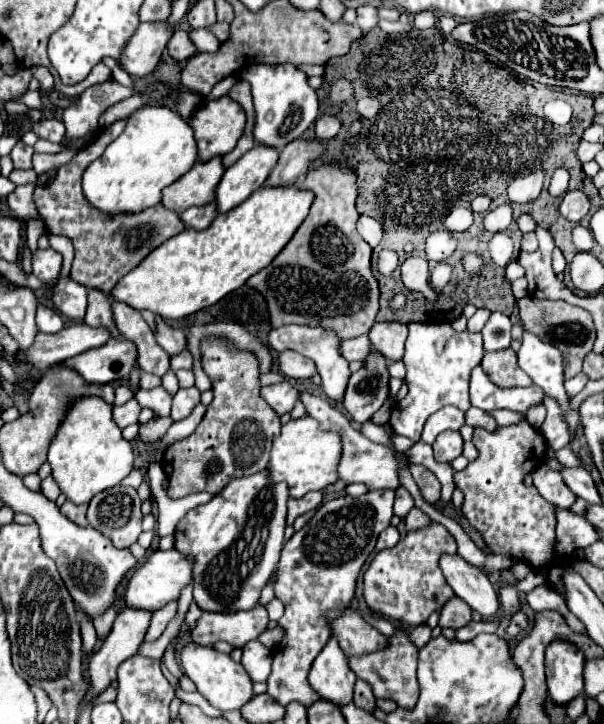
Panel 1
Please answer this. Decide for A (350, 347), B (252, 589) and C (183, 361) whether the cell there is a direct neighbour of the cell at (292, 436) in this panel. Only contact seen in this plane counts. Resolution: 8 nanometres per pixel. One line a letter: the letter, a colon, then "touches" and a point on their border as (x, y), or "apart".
A: apart
B: touches (278, 482)
C: apart

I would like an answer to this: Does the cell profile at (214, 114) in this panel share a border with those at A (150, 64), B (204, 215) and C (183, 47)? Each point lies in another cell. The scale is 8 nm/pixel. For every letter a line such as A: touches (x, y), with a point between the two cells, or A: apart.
A: apart
B: apart
C: apart

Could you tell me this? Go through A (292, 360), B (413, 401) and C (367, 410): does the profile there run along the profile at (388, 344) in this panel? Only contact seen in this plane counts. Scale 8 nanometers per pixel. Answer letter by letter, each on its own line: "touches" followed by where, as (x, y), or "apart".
A: apart
B: touches (405, 342)
C: touches (383, 356)

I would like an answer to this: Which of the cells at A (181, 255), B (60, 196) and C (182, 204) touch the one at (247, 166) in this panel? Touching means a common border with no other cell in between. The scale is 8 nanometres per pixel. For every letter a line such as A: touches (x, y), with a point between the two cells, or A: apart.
A: touches (243, 201)
B: apart
C: touches (218, 184)

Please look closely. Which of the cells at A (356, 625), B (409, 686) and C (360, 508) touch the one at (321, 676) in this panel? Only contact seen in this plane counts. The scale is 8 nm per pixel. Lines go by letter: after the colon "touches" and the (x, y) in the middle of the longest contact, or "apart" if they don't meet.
A: touches (340, 646)
B: touches (350, 668)
C: touches (310, 668)

